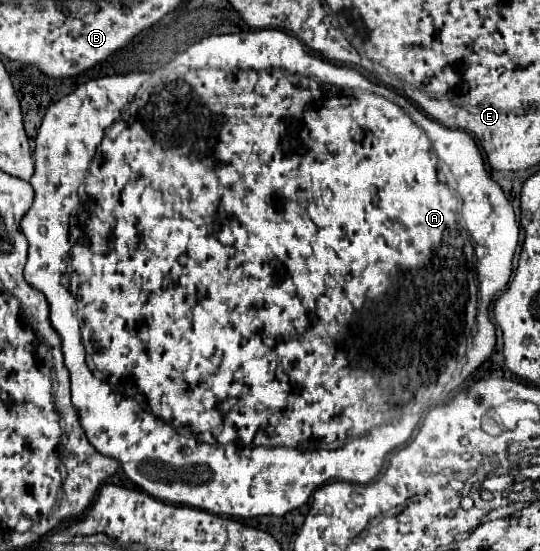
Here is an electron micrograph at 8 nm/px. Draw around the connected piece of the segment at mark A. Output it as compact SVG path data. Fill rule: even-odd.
M260 29L260 30L255 30L255 31L244 31L244 33L232 33L232 34L219 34L219 35L212 35L212 37L206 37L206 39L202 39L202 41L198 41L198 43L196 43L196 45L192 45L192 47L188 47L188 49L186 49L186 51L184 51L184 53L182 53L182 55L180 55L180 57L178 57L178 59L176 59L176 61L172 61L172 63L170 63L170 65L168 65L168 67L166 67L166 69L160 69L160 71L156 71L156 73L143 73L143 72L132 72L132 73L128 73L128 74L119 74L119 75L112 75L112 77L100 77L100 79L92 79L92 81L88 81L88 83L84 83L84 85L80 85L80 87L76 87L76 89L74 89L74 91L72 91L72 93L70 93L70 95L66 95L66 97L62 97L62 99L60 99L60 101L58 101L58 103L54 103L54 105L50 105L50 107L48 107L48 111L46 111L46 115L44 115L44 119L42 119L42 125L40 125L40 129L38 129L38 137L36 137L36 149L34 149L34 165L36 165L36 169L34 169L34 175L32 175L32 179L30 179L30 185L32 185L32 187L34 187L34 191L36 191L36 197L34 197L34 203L32 203L32 207L30 207L30 209L28 209L28 213L26 213L26 215L24 215L24 217L22 217L22 231L24 231L24 235L26 235L26 239L28 239L28 243L30 243L30 249L28 249L28 263L26 263L26 267L24 267L24 279L26 279L26 281L28 281L28 283L30 283L30 285L32 285L32 287L36 287L36 289L40 289L40 291L42 291L42 293L44 293L44 295L46 295L46 299L48 299L48 305L50 305L50 321L52 321L52 327L54 327L54 329L56 329L56 331L58 331L58 335L60 335L60 337L62 337L62 353L64 353L64 363L66 363L66 367L68 367L68 371L70 371L70 379L72 379L72 403L74 403L74 407L76 407L76 409L78 409L78 413L80 413L80 423L82 423L82 427L84 427L84 431L86 431L86 437L88 437L88 441L90 441L90 443L92 443L92 447L94 447L94 449L96 449L96 451L98 451L98 453L102 453L102 455L108 455L108 457L114 457L114 459L118 459L118 461L120 461L120 465L122 465L122 469L124 469L124 473L126 473L126 475L128 475L128 477L130 477L130 479L132 479L132 481L134 481L134 483L136 483L136 485L140 485L140 487L142 487L142 489L144 489L144 491L146 491L146 493L148 493L148 495L152 495L152 497L156 497L156 499L162 499L162 501L168 501L168 503L176 503L176 505L188 505L188 507L196 507L196 509L204 509L204 511L210 511L210 513L214 513L214 515L220 515L220 516L225 516L225 517L228 517L228 515L230 515L230 518L237 518L237 519L246 519L246 518L251 518L251 517L258 517L258 515L278 515L278 517L280 517L280 515L286 515L286 513L288 513L288 511L292 511L292 509L298 509L298 507L300 507L300 505L304 505L304 503L306 503L306 501L308 501L308 499L310 499L310 495L312 495L312 493L314 493L314 491L316 491L316 487L320 487L320 485L324 485L324 483L328 483L328 481L348 481L348 483L370 483L370 481L372 481L372 479L374 479L374 477L376 477L376 475L378 475L378 471L380 471L380 467L382 467L382 463L384 463L384 457L386 457L386 455L388 455L388 453L390 453L390 451L392 451L392 449L396 449L396 447L402 447L402 445L404 445L404 443L406 443L406 441L408 441L408 439L410 439L410 435L412 435L412 431L414 431L414 427L416 427L416 425L418 425L418 423L419 423L419 421L421 421L421 419L422 419L422 416L423 416L423 415L424 415L424 414L425 414L425 412L427 412L427 411L428 411L428 410L429 410L429 409L430 409L430 408L431 408L431 407L433 407L433 406L436 406L436 405L439 405L439 404L443 404L443 403L445 403L445 402L446 402L446 401L447 401L447 399L448 399L448 397L449 397L449 396L450 396L450 393L451 393L451 392L453 392L453 391L455 391L455 390L457 390L457 389L458 389L458 387L459 387L459 386L460 386L460 385L461 385L461 384L462 384L462 383L463 383L463 382L464 382L464 381L465 381L465 379L466 379L466 378L467 378L467 377L469 377L469 376L470 376L470 375L471 375L471 374L472 374L472 373L473 373L473 372L474 372L474 371L475 371L475 370L477 370L477 369L478 369L478 368L479 368L479 367L480 367L480 366L481 366L481 364L482 364L482 363L484 363L484 362L485 362L485 361L486 361L486 360L487 360L487 359L488 359L488 358L489 358L489 357L490 357L490 355L491 355L491 353L492 353L492 351L494 351L494 343L496 343L496 337L494 337L494 323L492 323L492 321L490 321L490 317L488 317L488 307L490 307L490 303L492 303L492 301L494 301L494 297L496 297L496 295L498 295L498 293L500 293L500 291L502 291L502 289L504 289L504 287L506 287L506 283L508 283L508 279L510 279L510 275L512 275L512 259L514 259L514 251L516 251L516 245L518 245L518 231L520 231L520 229L518 229L518 223L516 223L516 215L514 215L514 209L512 209L512 205L510 205L510 201L508 201L508 199L506 199L506 195L504 195L504 191L502 191L502 189L500 189L500 185L498 185L498 183L496 183L496 181L494 181L494 179L492 179L492 177L490 177L490 173L488 173L488 171L486 171L486 167L484 167L484 159L482 159L482 155L480 155L480 151L478 151L478 147L476 147L476 143L474 143L474 139L472 139L472 137L470 137L470 135L468 135L468 133L466 133L466 131L460 131L460 129L450 129L450 127L446 127L446 125L442 125L442 123L438 123L438 121L434 121L434 119L432 119L432 118L430 118L430 117L428 117L428 116L427 116L427 115L426 115L426 114L424 114L424 113L423 113L423 112L422 112L422 111L421 111L421 110L420 110L420 109L419 109L419 108L417 108L417 107L416 107L416 106L415 106L415 105L414 105L414 104L413 104L413 103L411 103L411 102L410 102L410 100L408 100L408 99L407 99L407 98L405 98L405 97L404 97L404 96L402 96L402 95L401 95L401 94L399 94L399 95L400 95L400 96L398 96L398 95L396 95L396 94L397 94L397 93L398 93L398 92L396 92L396 91L392 91L392 89L388 89L388 87L382 87L382 85L378 85L378 83L372 83L372 81L370 81L370 79L368 79L368 77L366 77L366 75L362 75L362 73L360 73L360 71L358 71L358 69L354 69L354 67L348 67L348 65L336 65L336 63L330 63L330 61L326 61L326 59L322 59L322 57L320 57L320 55L316 55L316 53L310 53L310 51L308 51L308 49L306 49L306 47L304 47L304 43L302 43L302 41L300 41L300 39L298 39L298 37L296 37L296 35L290 35L290 33L284 33L284 31L278 31L278 29ZM370 89L382 89L382 95L374 95L374 93L370 93ZM82 183L84 183L84 193L86 193L86 201L84 201L84 203L82 203L82 205L78 205L78 201L80 201L80 199L78 199L78 187L80 187L80 185L82 185ZM70 255L72 255L72 267L74 267L74 271L72 271L72 275L70 275L70 279L72 279L72 285L70 285L70 289L72 289L72 295L74 295L74 297L72 297L72 295L70 295L70 289L69 289L69 263L68 263L68 262L70 262ZM396 271L412 271L412 273L408 273L408 277L404 277L404 285L396 285L396 293L388 293L388 289L392 289L392 285L393 285L393 282L394 282L394 276L395 276L395 274L396 274ZM468 309L472 309L472 327L470 327L470 325L468 325L468 319L466 319L466 317L468 317ZM468 340L469 340L469 341L470 341L470 342L472 342L472 347L470 347L470 349L469 349L469 351L467 351L467 352L466 352L466 350L467 350L467 343L468 343ZM82 341L84 341L84 343L86 343L86 345L90 345L90 353L92 353L92 361L94 361L94 365L96 365L96 369L98 369L98 371L100 371L100 373L102 373L102 377L104 377L104 379L106 379L106 383L104 383L104 381L100 381L100 379L96 379L96 377L94 377L94 373L92 373L92 371L90 371L90 369L88 369L88 365L86 365L86 359L84 359L84 357L86 357L86 351L84 351L84 345L83 345L83 343L82 343ZM348 437L356 437L356 439L352 439L352 441L348 441L348 443L346 443L346 445L344 445L344 447L340 447L340 448L338 448L338 449L332 449L332 450L325 450L325 449L321 449L321 448L315 448L315 449L313 449L313 450L312 450L312 449L311 449L311 450L308 450L308 449L303 449L303 448L300 448L300 449L299 449L299 448L293 448L293 449L288 449L288 447L300 447L300 445L304 445L304 443L332 443L332 441L344 441L344 439L348 439Z

